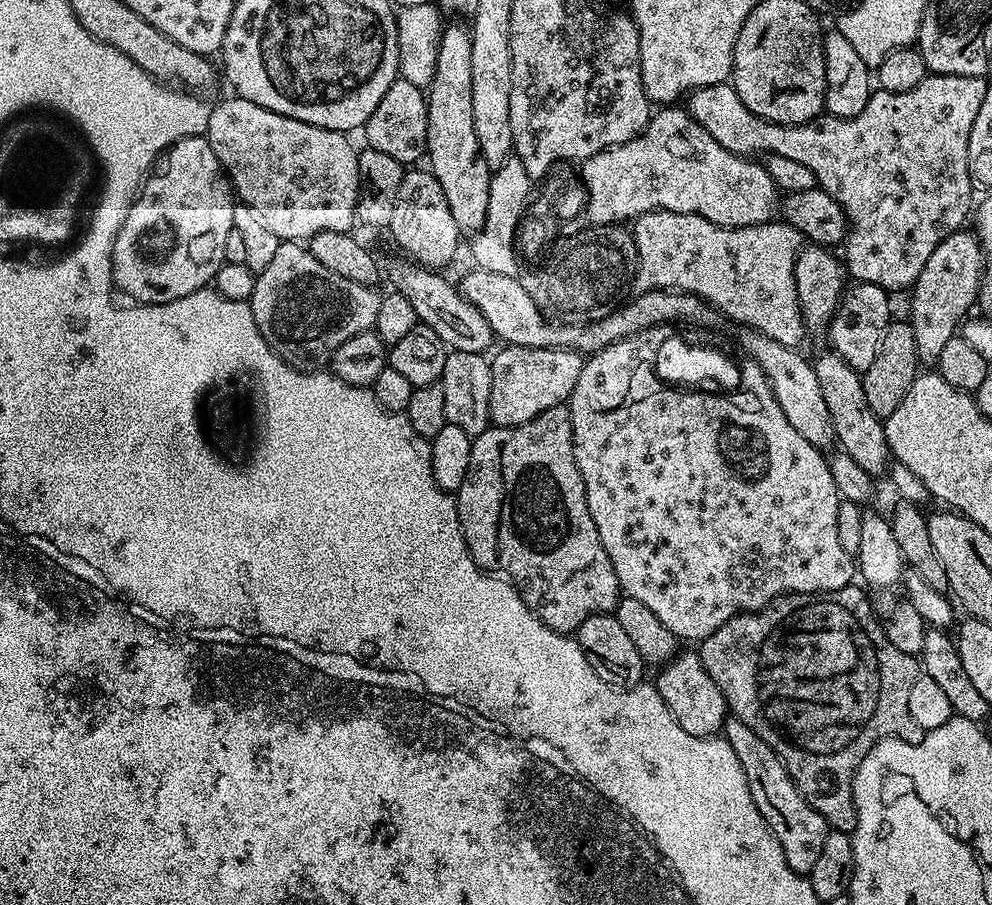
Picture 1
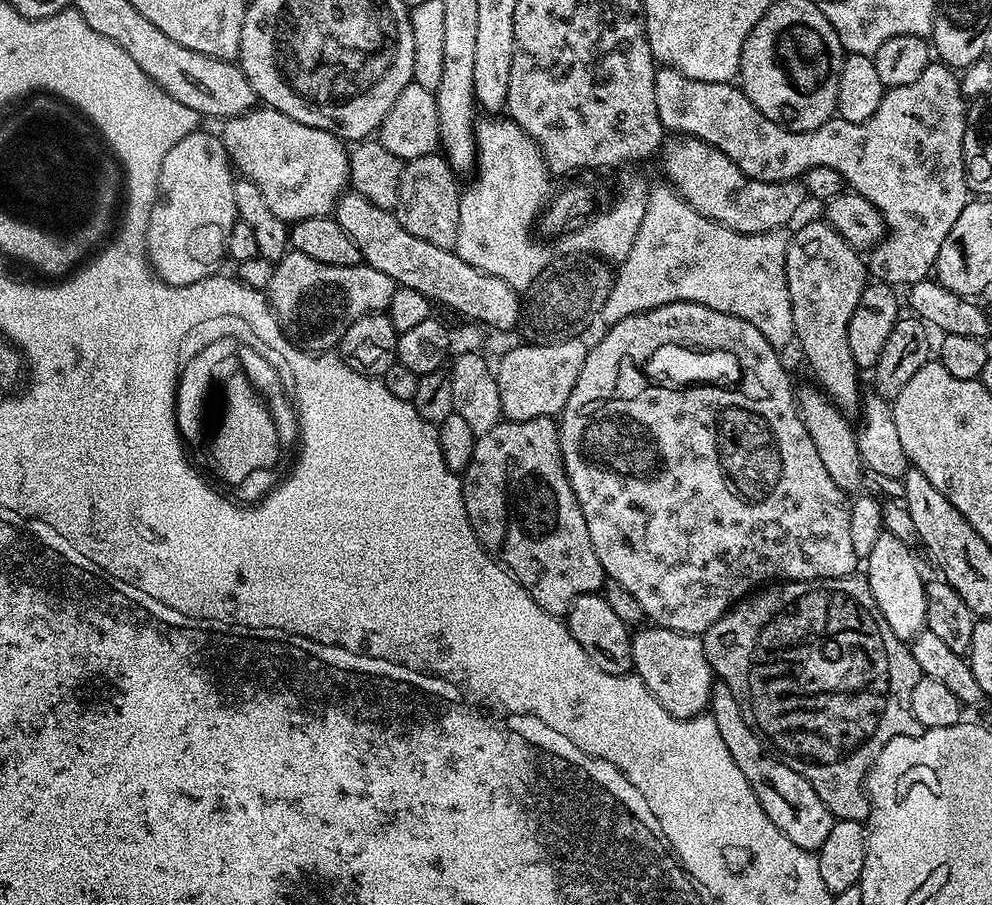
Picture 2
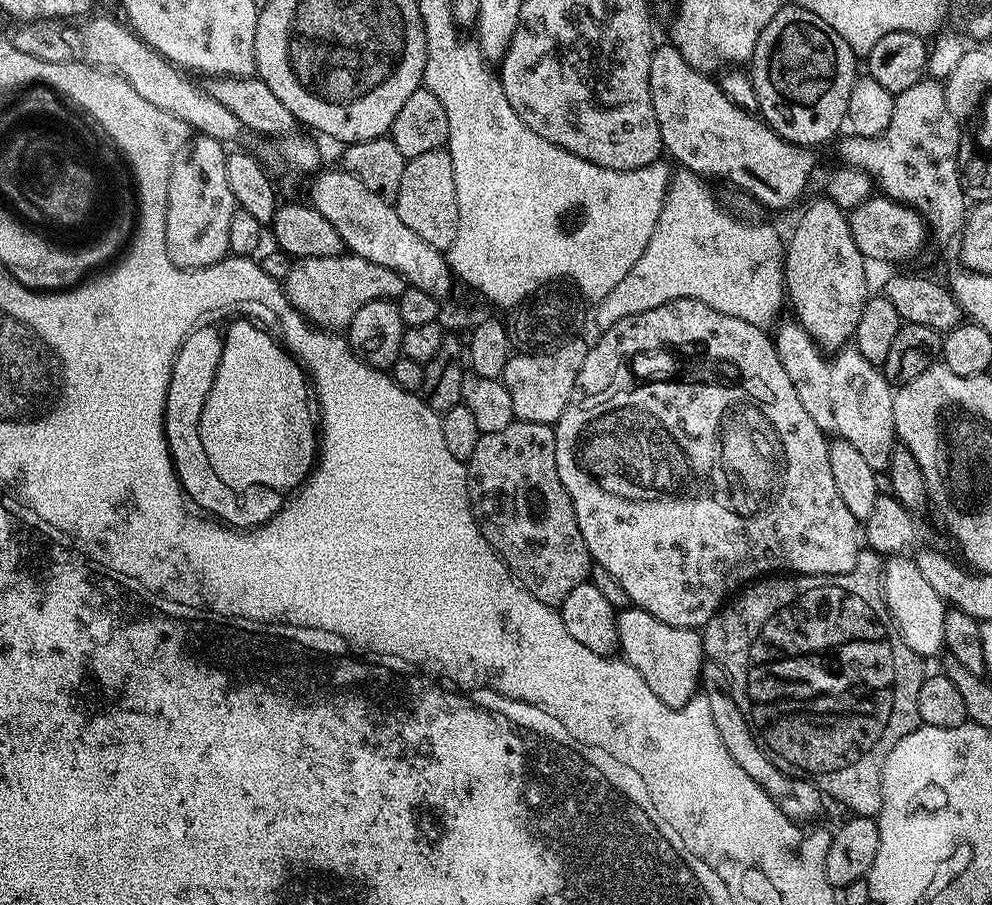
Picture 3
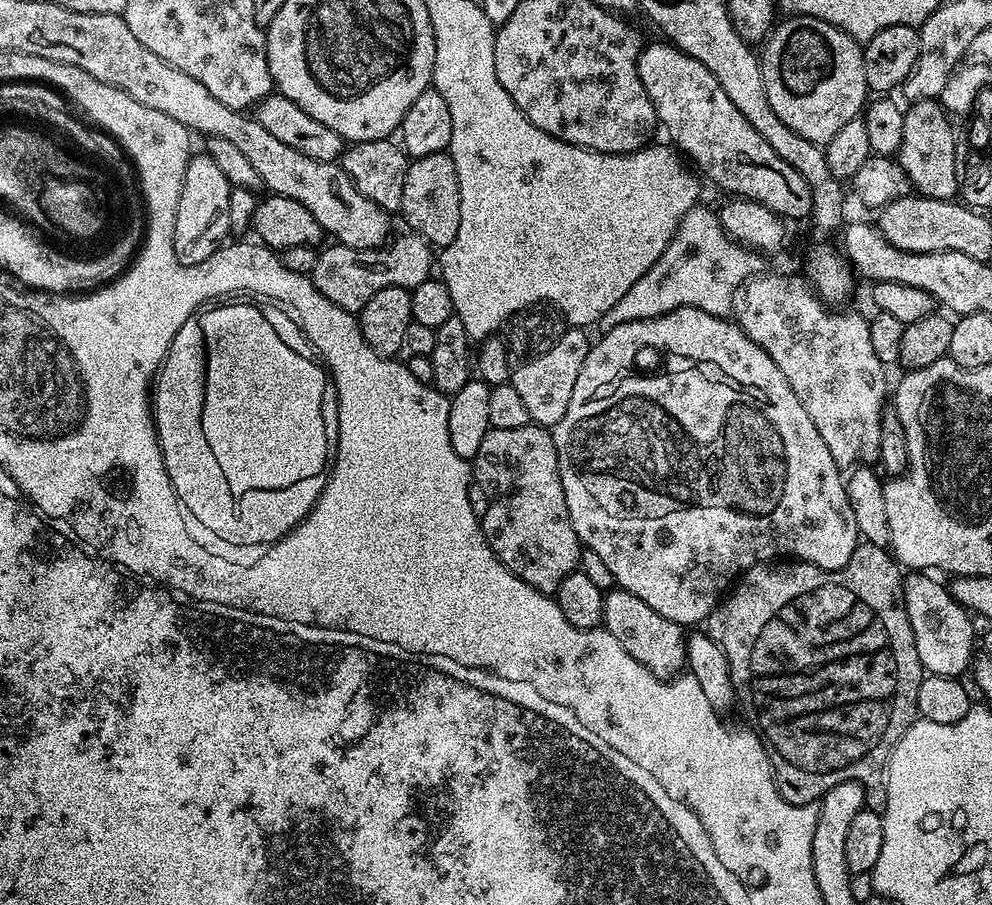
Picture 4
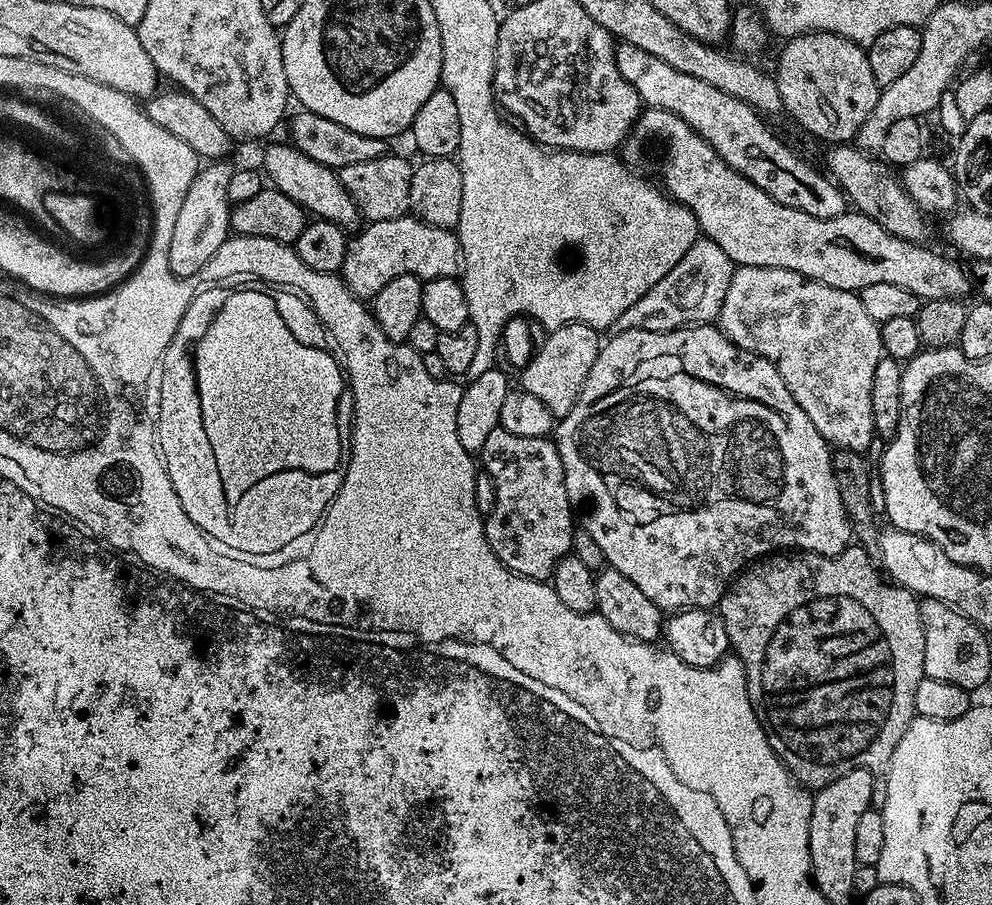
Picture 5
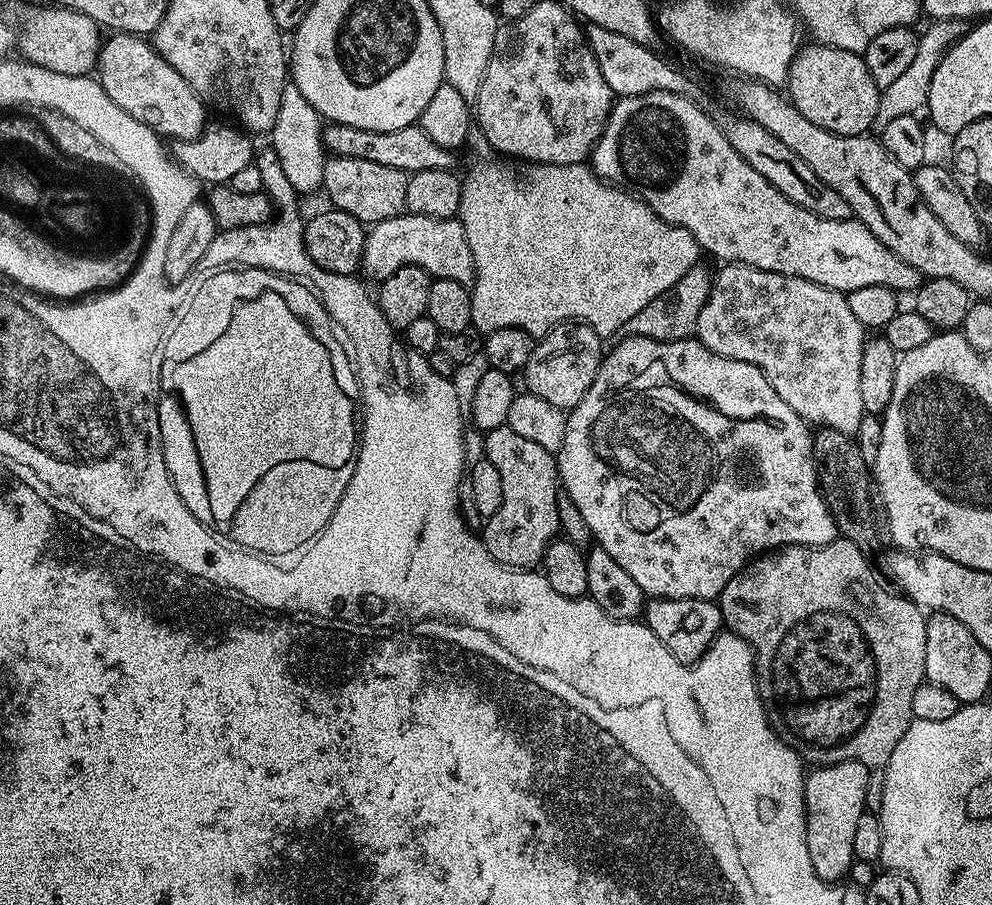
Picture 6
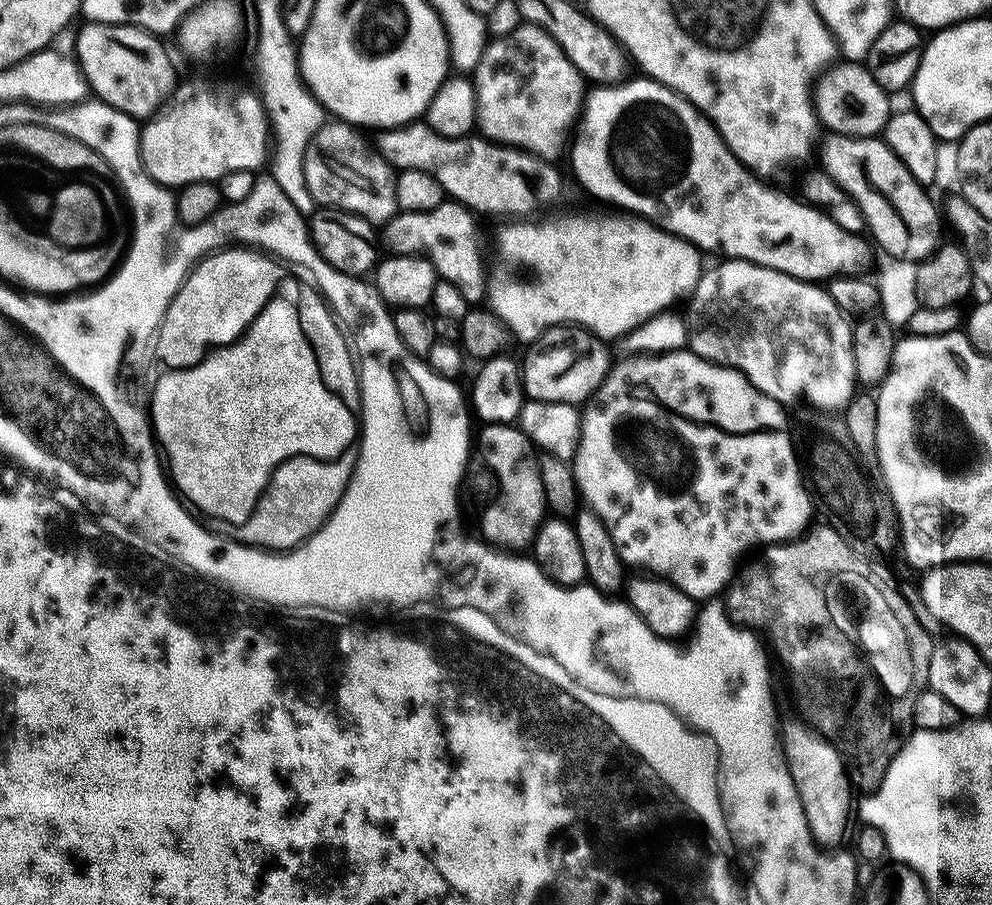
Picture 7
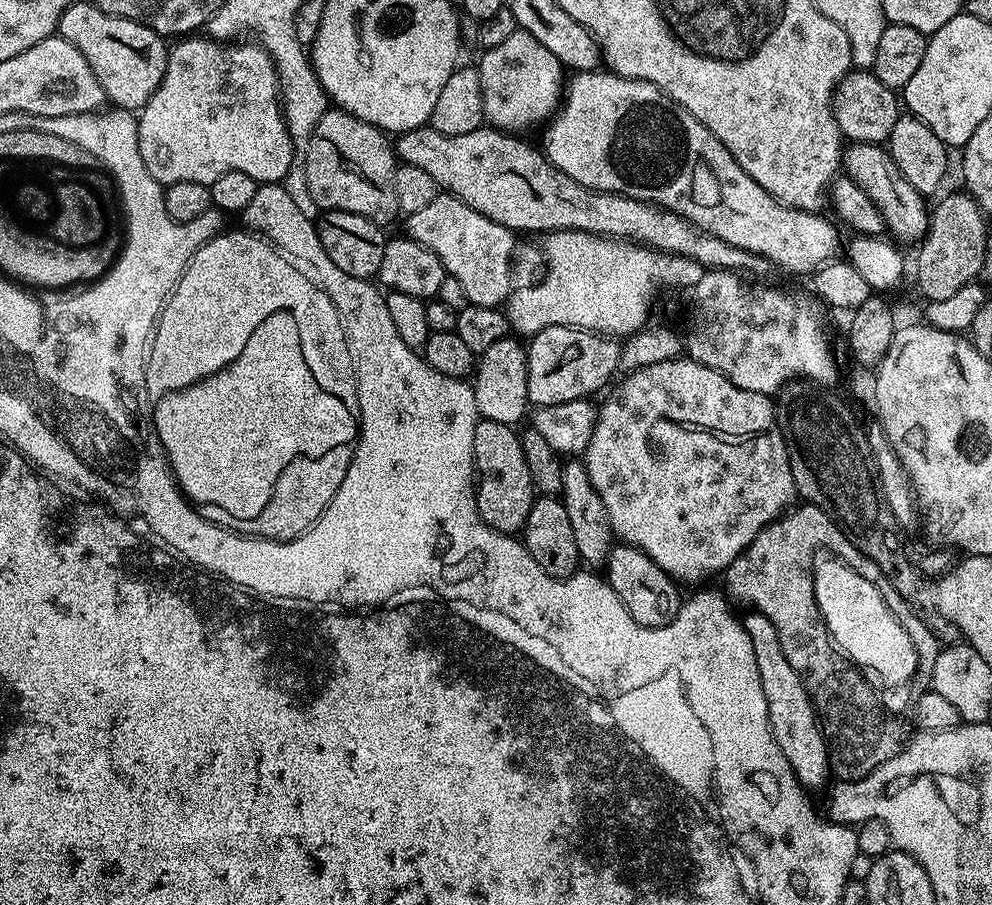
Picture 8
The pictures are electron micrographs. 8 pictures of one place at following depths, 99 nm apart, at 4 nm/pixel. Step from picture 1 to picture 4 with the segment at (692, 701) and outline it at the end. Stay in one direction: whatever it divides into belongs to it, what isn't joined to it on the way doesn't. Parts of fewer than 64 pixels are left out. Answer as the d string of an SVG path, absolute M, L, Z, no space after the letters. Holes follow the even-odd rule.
M616 586L611 591L605 591L602 606L604 631L614 634L622 645L622 650L630 654L650 674L659 680L671 680L683 673L686 668L686 632L681 625L670 622L670 618L662 618L658 610L650 610L642 598L634 598L625 588Z

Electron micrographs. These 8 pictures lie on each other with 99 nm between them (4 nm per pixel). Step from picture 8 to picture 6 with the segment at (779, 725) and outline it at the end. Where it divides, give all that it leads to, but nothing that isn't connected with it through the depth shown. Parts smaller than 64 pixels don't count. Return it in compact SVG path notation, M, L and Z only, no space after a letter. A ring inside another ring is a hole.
M847 760L841 764L816 766L804 778L804 817L806 818L806 846L816 873L829 882L840 882L849 875L854 854L854 834L858 818L866 814L870 800L870 770L862 762Z

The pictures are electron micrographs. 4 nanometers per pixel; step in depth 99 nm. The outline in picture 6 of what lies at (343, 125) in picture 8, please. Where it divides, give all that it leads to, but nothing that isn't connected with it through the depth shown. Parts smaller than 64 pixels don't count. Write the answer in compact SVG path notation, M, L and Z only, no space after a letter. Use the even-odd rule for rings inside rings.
M332 156L324 161L323 191L328 191L333 209L358 218L360 223L371 226L401 215L407 209L406 186L409 173L394 170L390 166L378 166L378 162Z

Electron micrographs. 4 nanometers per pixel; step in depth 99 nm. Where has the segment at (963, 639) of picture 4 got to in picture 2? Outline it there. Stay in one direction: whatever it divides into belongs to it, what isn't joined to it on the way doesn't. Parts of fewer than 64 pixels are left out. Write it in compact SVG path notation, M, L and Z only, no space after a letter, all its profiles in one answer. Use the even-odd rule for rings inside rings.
M883 531L866 559L870 594L874 594L874 602L878 602L878 610L882 610L882 618L886 618L886 626L890 626L896 637L905 642L910 642L926 628L926 577L924 578L920 573L916 554L913 549L906 546L906 542L894 538L894 534Z

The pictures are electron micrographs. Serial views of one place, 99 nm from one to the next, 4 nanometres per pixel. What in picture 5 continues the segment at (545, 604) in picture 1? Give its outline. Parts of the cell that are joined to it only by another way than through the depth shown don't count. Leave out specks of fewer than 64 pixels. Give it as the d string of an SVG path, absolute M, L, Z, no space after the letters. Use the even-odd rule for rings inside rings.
M502 427L495 428L486 437L486 446L482 446L478 460L482 465L483 475L485 472L492 479L492 492L496 495L492 513L487 513L484 522L484 537L490 542L490 550L494 550L494 554L506 565L509 573L531 580L547 581L560 559L572 552L574 531L574 509L566 494L566 478L555 439L546 436L522 438L518 434L510 434Z

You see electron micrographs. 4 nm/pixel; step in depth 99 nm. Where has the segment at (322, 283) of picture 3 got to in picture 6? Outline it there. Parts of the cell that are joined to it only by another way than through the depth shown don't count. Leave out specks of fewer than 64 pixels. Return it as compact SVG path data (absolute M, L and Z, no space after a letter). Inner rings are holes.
M401 214L373 224L367 229L364 237L362 272L369 281L382 282L390 278L394 270L402 270L402 266L415 264L437 280L450 278L454 282L471 285L476 279L476 267L470 254L470 242L466 242L466 230L459 219L439 220Z

